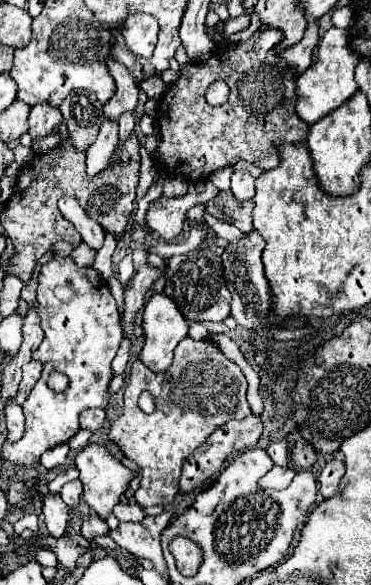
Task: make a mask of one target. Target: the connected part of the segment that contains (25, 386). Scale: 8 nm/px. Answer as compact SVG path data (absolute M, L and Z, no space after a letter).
M30 360L22 368L22 380L20 380L20 390L18 390L18 396L16 396L16 404L22 404L28 398L30 390L34 388L34 384L40 378L40 372L42 372L42 364L36 362L36 360Z

